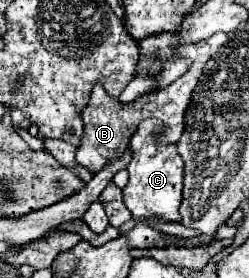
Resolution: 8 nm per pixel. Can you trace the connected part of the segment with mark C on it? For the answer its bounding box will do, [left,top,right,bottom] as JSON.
[123,119,183,221]

